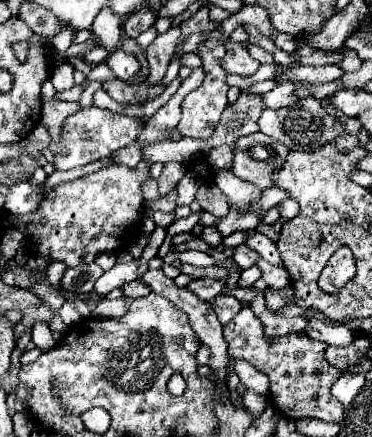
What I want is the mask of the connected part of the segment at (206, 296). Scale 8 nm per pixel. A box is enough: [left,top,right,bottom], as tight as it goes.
[187,278,225,300]

